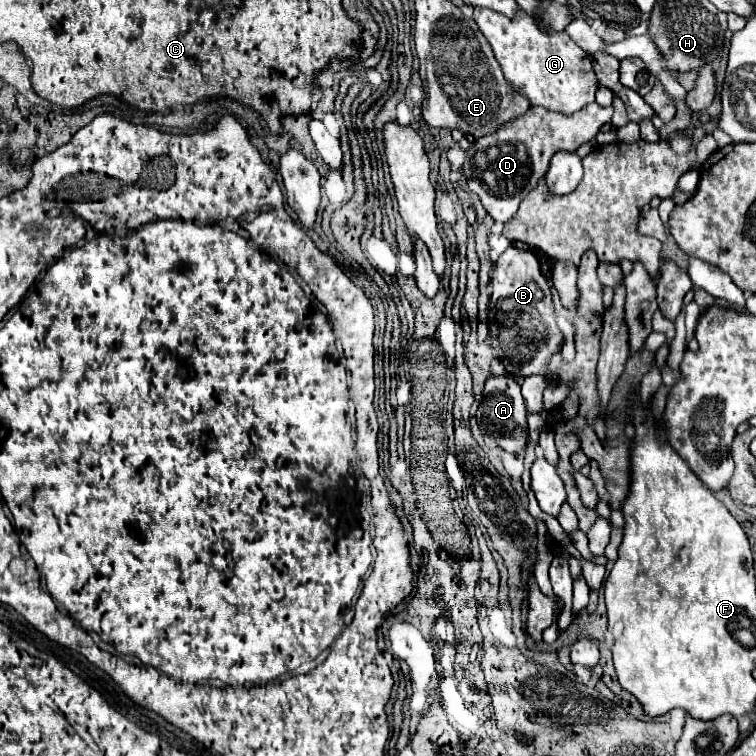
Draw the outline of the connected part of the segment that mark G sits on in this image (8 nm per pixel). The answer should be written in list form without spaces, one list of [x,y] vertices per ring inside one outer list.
[[[473,8],[473,18],[491,44],[505,80],[513,86],[513,90],[525,96],[531,106],[573,114],[595,100],[599,84],[591,68],[591,56],[583,52],[567,36],[567,32],[545,34],[523,10],[517,14],[517,18],[513,18],[513,22],[509,22],[503,14],[481,12],[481,8]]]

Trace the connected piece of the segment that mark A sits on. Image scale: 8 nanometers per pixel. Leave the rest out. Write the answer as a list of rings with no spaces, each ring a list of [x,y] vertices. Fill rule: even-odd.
[[[491,376],[485,382],[485,390],[483,390],[483,400],[477,408],[477,422],[479,428],[485,436],[495,438],[495,442],[511,454],[519,454],[519,450],[523,450],[527,446],[529,440],[529,428],[527,428],[527,408],[525,408],[525,400],[521,396],[521,388],[519,384],[509,378],[509,376]]]

